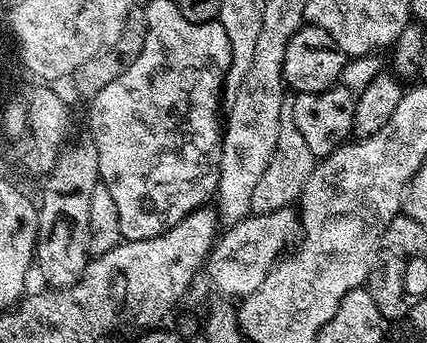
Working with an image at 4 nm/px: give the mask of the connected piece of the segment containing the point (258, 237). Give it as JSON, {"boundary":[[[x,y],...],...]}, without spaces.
{"boundary":[[[290,208],[267,214],[251,213],[244,221],[223,229],[214,243],[214,249],[206,256],[204,276],[206,274],[207,284],[218,296],[232,294],[236,300],[256,292],[283,251],[295,241],[299,230],[299,215]]]}

